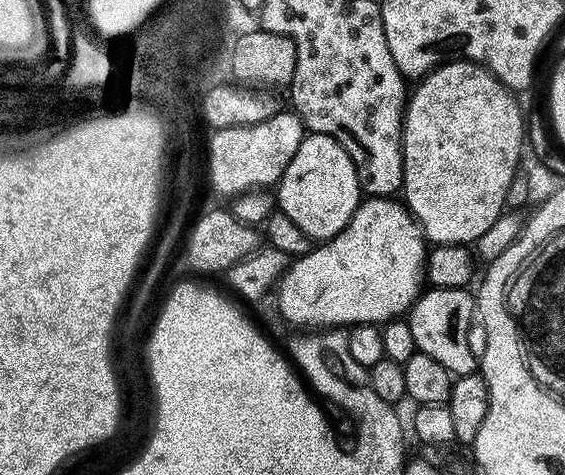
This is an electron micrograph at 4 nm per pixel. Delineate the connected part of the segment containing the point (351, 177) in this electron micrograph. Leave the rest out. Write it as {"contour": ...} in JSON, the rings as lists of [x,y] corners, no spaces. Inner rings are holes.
{"contour":[[[305,134],[302,145],[298,145],[298,153],[294,153],[294,157],[290,161],[290,165],[286,169],[286,173],[281,177],[278,184],[278,192],[280,191],[280,199],[278,195],[278,207],[284,210],[284,215],[305,235],[308,239],[316,239],[312,241],[323,241],[332,239],[338,233],[342,233],[342,229],[346,229],[346,225],[350,221],[350,217],[354,217],[356,207],[362,201],[362,192],[358,185],[358,177],[356,170],[352,164],[352,159],[348,155],[348,151],[338,145],[338,141],[334,141],[334,137],[326,137],[325,135]]]}

